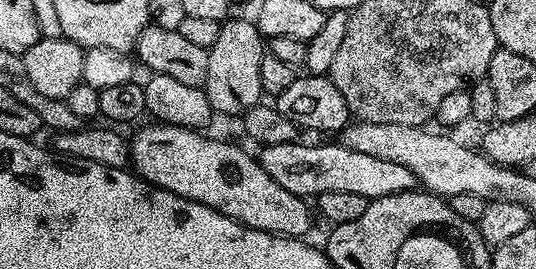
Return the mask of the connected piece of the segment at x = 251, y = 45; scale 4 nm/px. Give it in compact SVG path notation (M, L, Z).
M229 18L221 24L219 38L209 49L208 76L203 89L217 114L241 116L263 98L260 64L266 43L253 20Z

